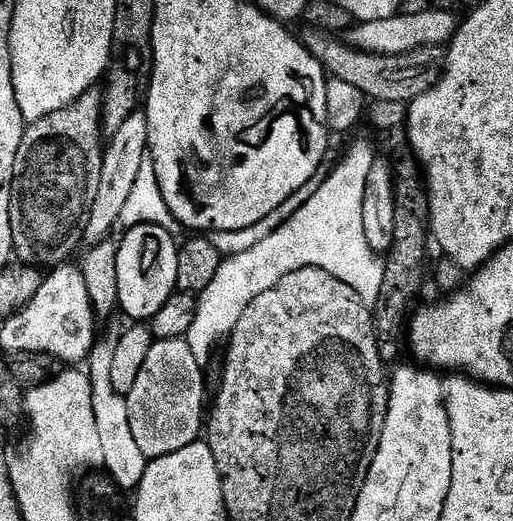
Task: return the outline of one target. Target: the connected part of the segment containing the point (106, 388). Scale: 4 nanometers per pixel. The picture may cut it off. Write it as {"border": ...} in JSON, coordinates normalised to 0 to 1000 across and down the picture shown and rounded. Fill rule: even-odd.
{"border":[[[216,626],[209,641],[203,639],[183,658],[181,672],[170,689],[170,716],[179,737],[181,791],[185,791],[185,810],[189,810],[191,835],[199,850],[203,900],[234,939],[250,944],[273,935],[290,883],[279,875],[255,831],[250,766],[224,749],[216,726],[224,672],[242,635],[240,626]]]}

